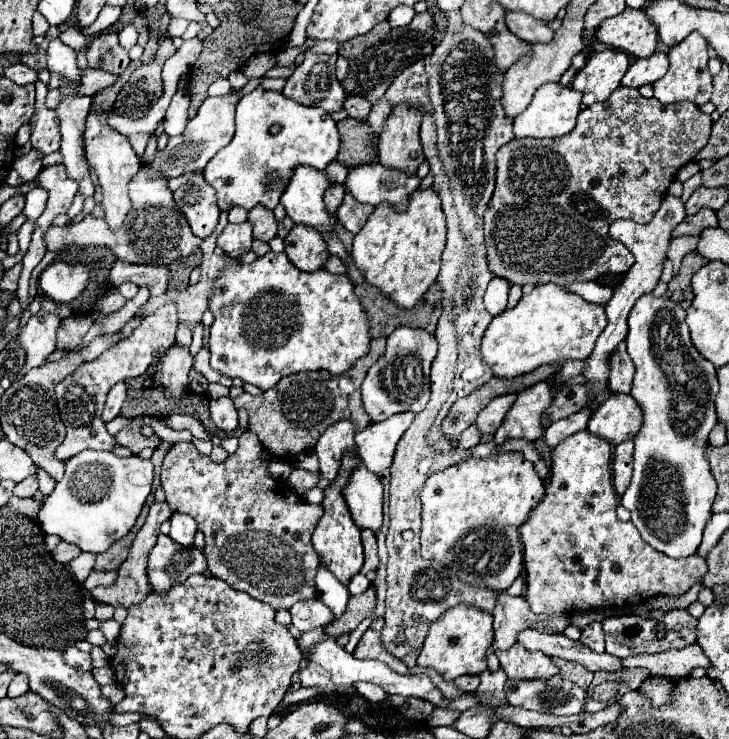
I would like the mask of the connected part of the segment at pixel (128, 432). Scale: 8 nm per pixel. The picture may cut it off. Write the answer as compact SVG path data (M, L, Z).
M132 418L132 424L128 424L126 428L122 428L114 438L116 438L116 444L118 446L126 446L126 448L130 448L134 454L138 454L142 448L156 448L158 446L158 440L160 438L144 438L142 436L142 420L140 418Z

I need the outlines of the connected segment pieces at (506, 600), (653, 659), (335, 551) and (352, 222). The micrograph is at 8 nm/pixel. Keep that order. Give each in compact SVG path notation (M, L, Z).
M504 592L498 594L496 608L492 612L494 616L494 642L488 648L488 670L496 672L500 668L498 660L494 658L494 652L498 648L512 648L516 644L516 632L528 628L532 622L542 622L558 632L564 632L564 628L570 624L568 616L560 616L558 620L544 620L542 616L536 616L530 612L528 602L522 596L504 596Z
M690 644L682 650L668 650L660 654L638 654L622 660L624 666L644 666L652 674L660 676L672 676L672 678L684 678L688 676L694 668L702 666L708 670L710 663L704 656L702 648L698 644Z
M346 452L344 458L342 458L342 466L340 466L340 472L336 476L336 480L324 490L324 500L322 500L322 508L324 508L324 514L312 534L312 544L314 544L314 550L318 552L320 556L320 562L322 564L328 564L328 568L332 568L334 576L346 586L348 580L360 572L362 568L362 562L364 562L364 554L362 554L362 540L360 540L360 528L356 528L352 516L350 516L350 510L348 510L348 504L344 500L344 488L352 476L352 470L356 470L358 466L358 460L352 452Z
M346 192L344 202L340 204L340 208L336 212L336 218L344 224L344 228L348 232L358 234L372 212L374 212L374 208L370 204L360 204L352 194Z

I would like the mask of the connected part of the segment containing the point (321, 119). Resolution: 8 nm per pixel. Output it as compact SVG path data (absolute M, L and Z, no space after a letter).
M258 86L236 106L236 132L232 142L224 146L202 172L208 184L216 190L218 208L222 212L232 210L234 206L250 210L256 204L274 210L296 164L324 170L336 158L338 148L340 138L336 122L328 112L296 104L276 90L264 90Z

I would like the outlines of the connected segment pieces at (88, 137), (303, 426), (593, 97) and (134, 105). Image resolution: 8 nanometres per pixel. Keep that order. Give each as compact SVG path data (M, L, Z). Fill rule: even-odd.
M94 112L88 114L84 142L86 142L86 158L88 158L90 166L96 170L98 182L102 188L102 208L106 212L106 222L112 230L118 230L118 228L122 228L124 218L132 210L132 202L128 198L128 182L140 172L140 168L142 168L140 158L128 144L128 138L122 136L120 132L116 132L112 126L108 126L106 114L94 114Z
M384 338L370 342L368 356L356 360L346 372L334 376L326 370L314 372L298 372L282 378L274 388L264 390L258 396L242 394L234 400L234 406L244 408L250 416L248 430L252 430L262 446L278 460L296 460L304 452L312 452L322 432L340 420L350 420L358 428L370 424L368 414L360 404L360 384L368 372L368 368L380 358L384 352Z
M602 50L594 52L586 66L574 76L572 88L582 92L584 106L608 100L608 96L620 86L622 76L630 66L630 58L620 50Z
M164 38L158 42L158 52L152 62L140 66L130 76L128 84L118 92L114 110L120 116L142 118L148 108L162 96L162 66L176 52L172 38Z

